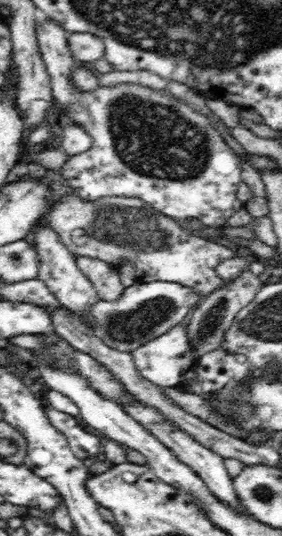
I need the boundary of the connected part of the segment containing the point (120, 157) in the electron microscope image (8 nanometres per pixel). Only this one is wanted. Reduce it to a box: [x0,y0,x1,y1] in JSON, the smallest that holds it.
[36,18,244,227]

